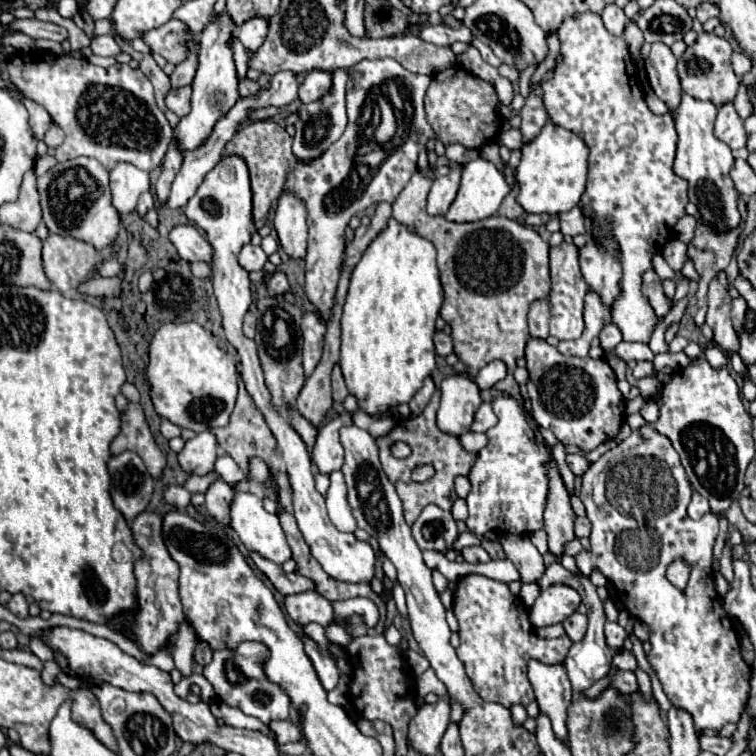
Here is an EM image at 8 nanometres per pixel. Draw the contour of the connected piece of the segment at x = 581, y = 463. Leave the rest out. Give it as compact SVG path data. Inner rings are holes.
M567 453L567 465L575 475L583 475L583 471L589 467L589 463L579 453Z

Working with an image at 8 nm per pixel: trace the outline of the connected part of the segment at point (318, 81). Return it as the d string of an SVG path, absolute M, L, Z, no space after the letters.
M313 69L305 75L305 79L299 87L299 99L303 103L311 103L311 99L319 99L319 95L323 95L323 91L327 91L327 87L331 87L331 73Z

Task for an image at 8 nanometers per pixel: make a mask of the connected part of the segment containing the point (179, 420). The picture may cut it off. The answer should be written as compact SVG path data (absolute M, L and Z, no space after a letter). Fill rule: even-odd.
M197 323L163 325L149 347L147 377L155 411L179 427L195 433L207 427L225 427L237 397L237 365L217 347L213 335Z

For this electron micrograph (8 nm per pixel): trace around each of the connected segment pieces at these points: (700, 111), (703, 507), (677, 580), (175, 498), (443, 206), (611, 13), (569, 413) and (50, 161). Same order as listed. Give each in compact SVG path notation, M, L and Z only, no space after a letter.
M683 93L683 101L679 109L673 113L673 117L675 117L677 135L679 135L673 171L689 183L689 201L697 205L699 217L709 229L717 233L737 229L741 223L741 213L737 209L739 193L729 177L729 169L733 167L733 155L727 143L719 141L713 135L717 107L709 101L697 101Z
M693 493L693 499L691 499L691 503L689 503L689 517L691 519L699 519L699 517L703 517L705 513L709 513L709 501L707 499L703 499L699 493Z
M675 561L675 563L667 569L667 577L669 577L669 581L671 581L675 587L683 589L685 583L687 583L687 577L689 577L689 567L687 567L687 563Z
M167 485L163 491L163 499L177 509L185 509L191 501L191 493L181 485Z
M451 169L445 177L435 177L433 187L427 197L427 213L429 215L445 215L459 191L461 169Z
M607 5L605 11L603 11L603 15L601 15L601 19L603 19L605 29L607 29L611 35L617 35L617 37L623 35L623 31L625 31L625 27L627 27L627 23L629 23L629 19L627 19L625 13L623 13L623 9L619 9L617 5Z
M529 339L525 349L533 419L539 427L553 431L563 445L575 445L583 451L613 439L623 423L623 395L617 389L613 369L605 359L565 357L547 341Z
M41 155L41 157L37 157L37 161L35 161L35 175L43 175L43 173L47 173L51 167L55 167L55 157L51 157L51 155Z

